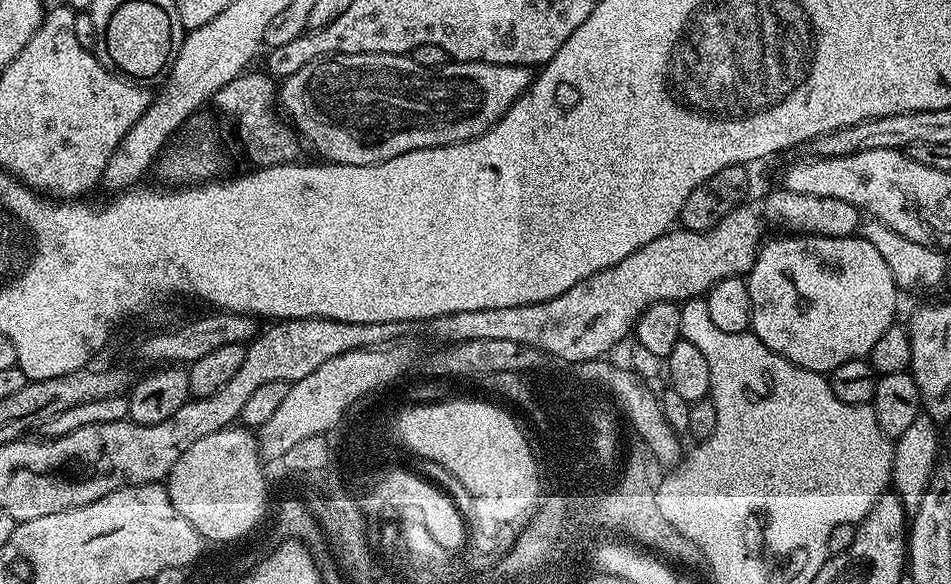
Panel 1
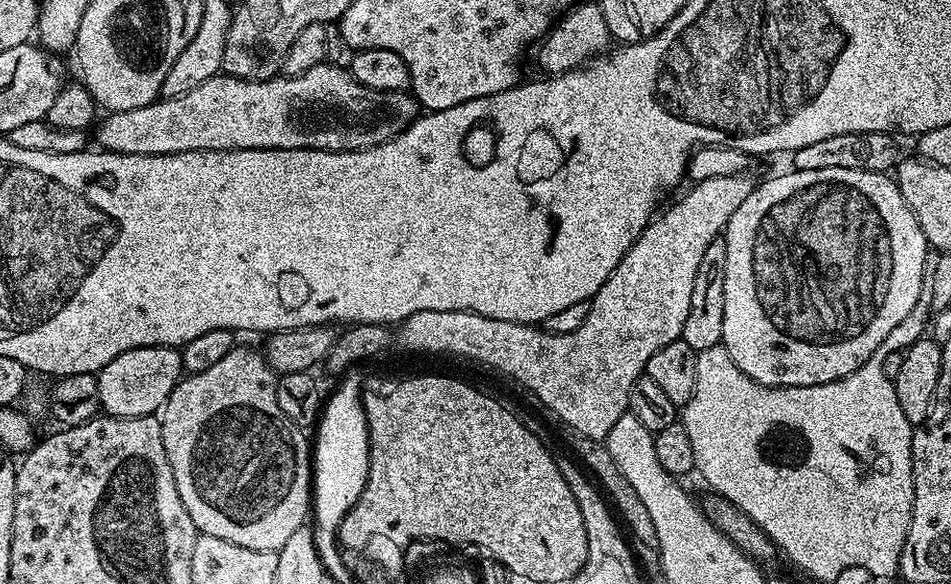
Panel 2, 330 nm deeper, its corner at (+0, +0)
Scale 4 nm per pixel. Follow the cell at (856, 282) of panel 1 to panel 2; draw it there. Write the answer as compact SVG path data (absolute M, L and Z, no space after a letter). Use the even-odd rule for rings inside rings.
M789 170L761 184L759 181L753 187L750 198L746 198L746 202L742 202L742 206L738 206L738 210L734 210L728 219L722 238L726 242L726 310L722 314L722 343L730 358L734 358L734 366L738 366L742 374L771 388L818 386L846 378L846 374L854 374L854 370L867 364L890 330L914 309L922 290L924 268L930 264L930 245L926 234L922 234L922 226L918 226L918 218L914 218L910 206L906 206L895 179L882 172Z

